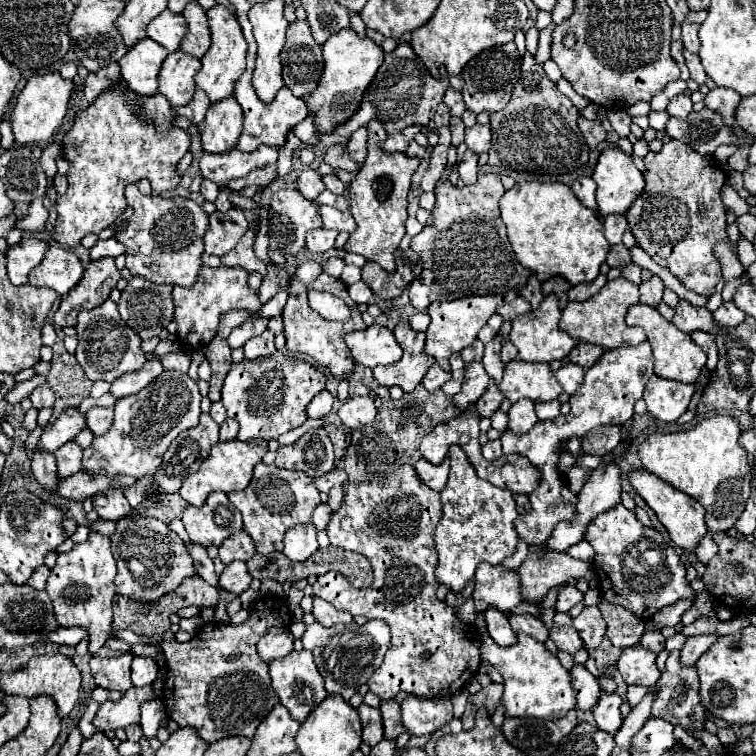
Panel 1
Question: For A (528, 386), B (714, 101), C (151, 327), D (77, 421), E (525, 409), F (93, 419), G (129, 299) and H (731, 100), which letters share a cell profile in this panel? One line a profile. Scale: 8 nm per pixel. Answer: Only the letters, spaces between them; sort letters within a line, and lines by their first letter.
A
B H
C G
D
E
F

